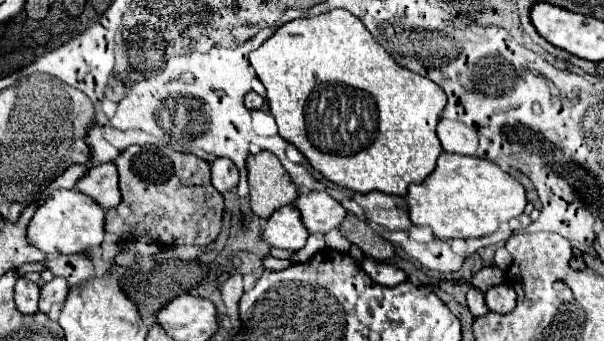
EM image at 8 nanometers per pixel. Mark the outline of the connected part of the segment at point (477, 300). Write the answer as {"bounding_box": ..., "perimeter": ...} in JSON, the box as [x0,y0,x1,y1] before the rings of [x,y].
{"bounding_box":[467,290,489,318],"perimeter":[[[469,290],[467,292],[467,306],[469,306],[469,312],[475,318],[485,316],[489,312],[489,308],[485,304],[485,298],[483,298],[483,292],[479,292],[479,290]]]}

